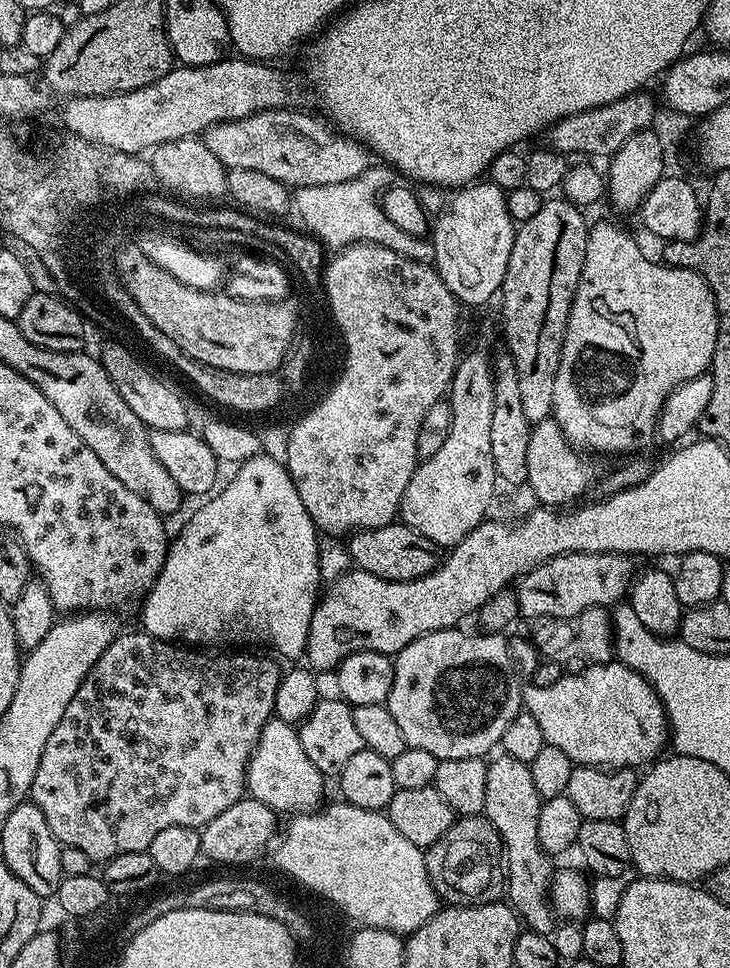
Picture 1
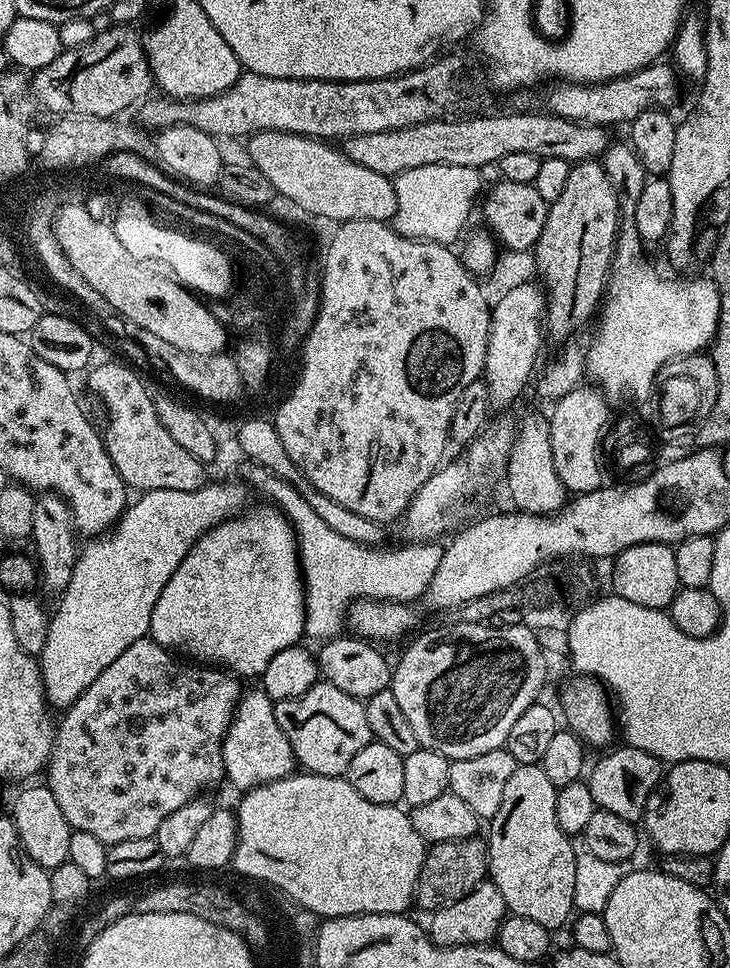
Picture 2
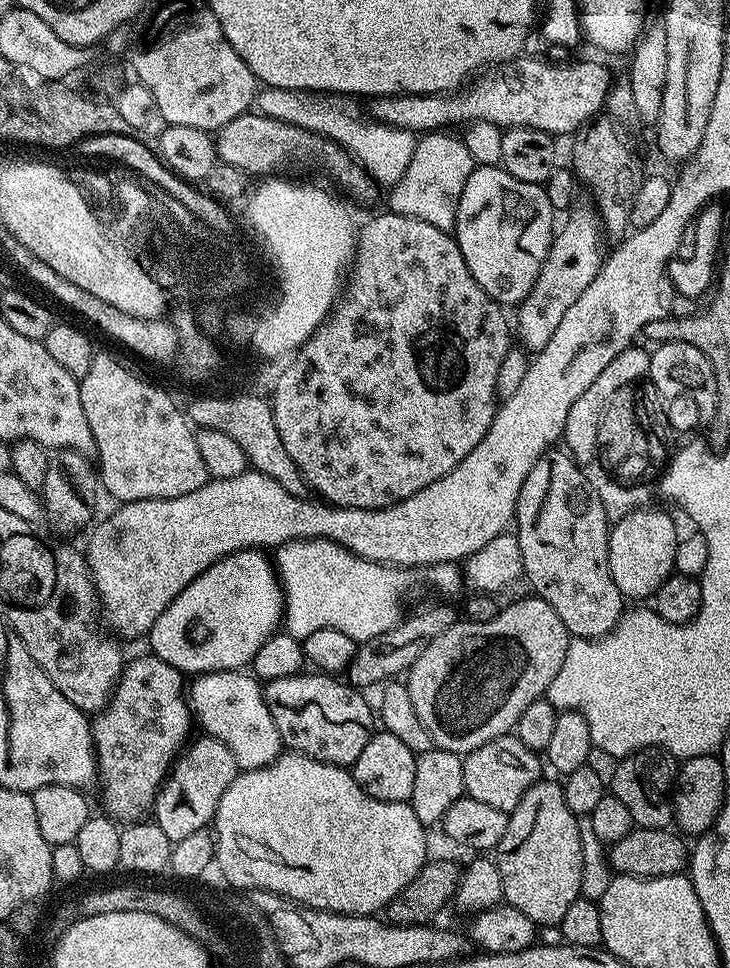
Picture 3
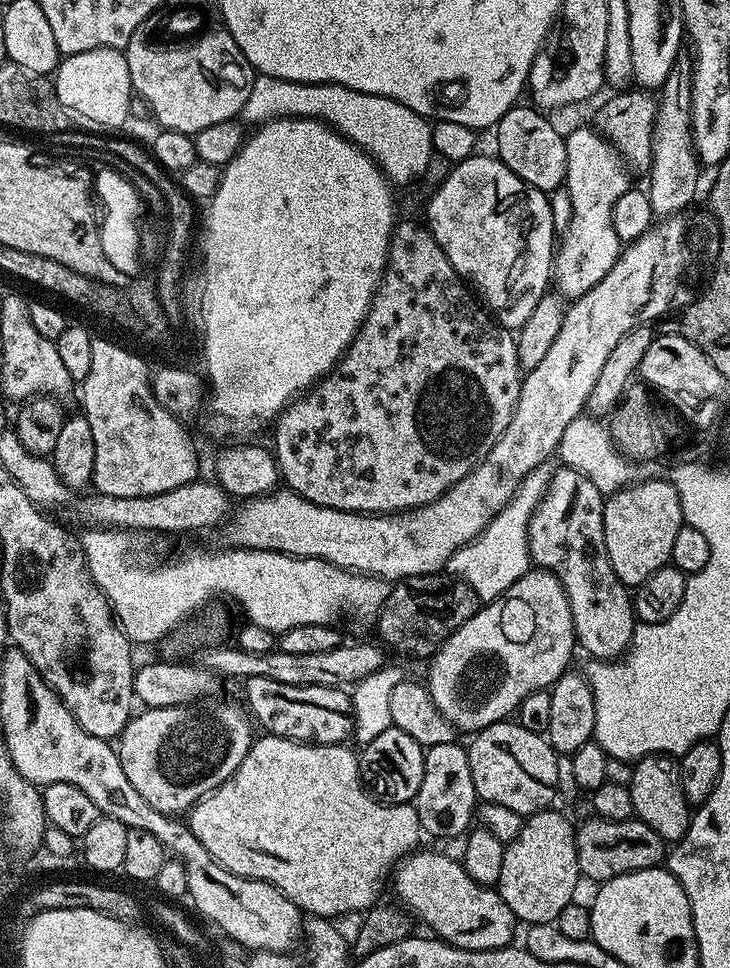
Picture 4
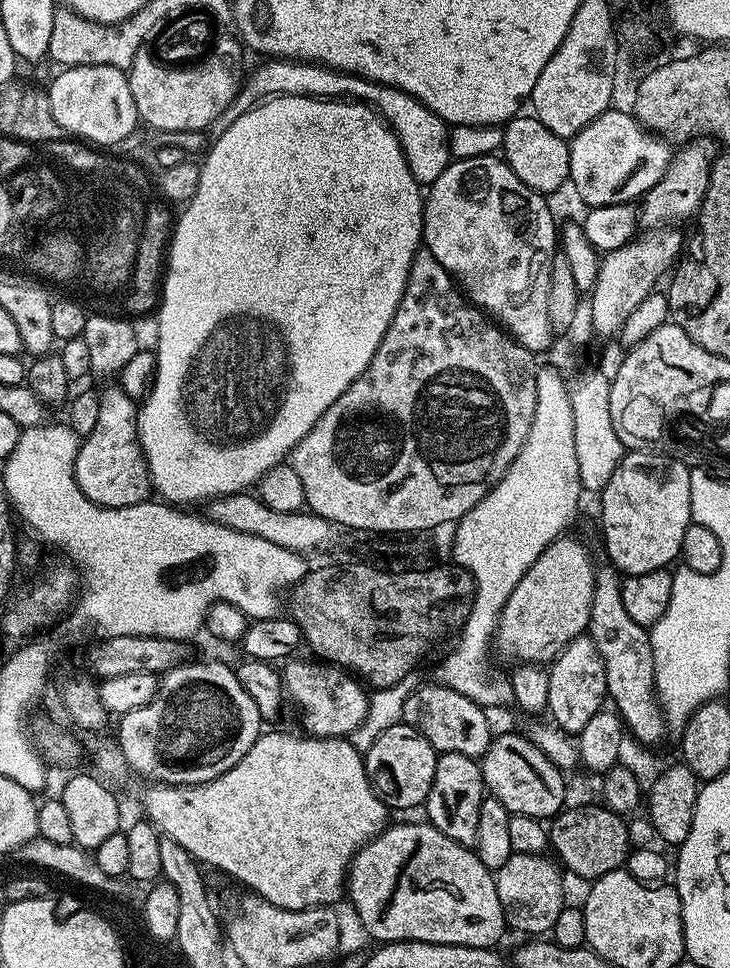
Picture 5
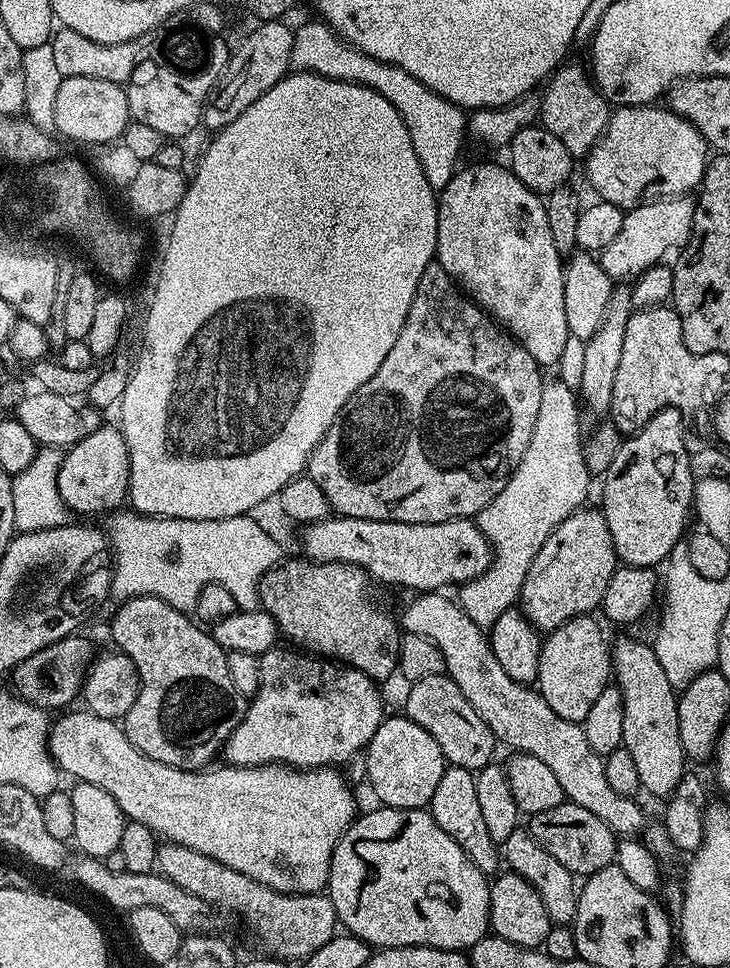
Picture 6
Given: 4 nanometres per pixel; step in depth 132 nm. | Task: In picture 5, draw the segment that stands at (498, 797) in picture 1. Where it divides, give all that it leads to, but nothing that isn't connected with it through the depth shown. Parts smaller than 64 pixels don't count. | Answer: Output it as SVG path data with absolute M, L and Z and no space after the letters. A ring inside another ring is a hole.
M513 852L508 861L494 872L498 898L502 902L504 911L505 925L511 931L513 928L516 932L529 932L527 935L532 938L551 933L554 922L558 922L558 914L566 906L566 900L563 900L565 873L555 859L547 860L546 857L547 855L538 852Z

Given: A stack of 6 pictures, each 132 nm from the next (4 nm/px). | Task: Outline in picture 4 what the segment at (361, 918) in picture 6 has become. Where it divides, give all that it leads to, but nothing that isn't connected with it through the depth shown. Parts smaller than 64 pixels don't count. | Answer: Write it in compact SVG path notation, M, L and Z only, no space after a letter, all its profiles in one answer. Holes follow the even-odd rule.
M413 851L396 865L390 877L391 887L392 884L396 887L397 898L395 897L395 899L419 923L421 920L426 927L433 928L433 930L428 930L435 933L439 939L445 940L447 944L453 944L466 950L494 950L495 948L509 947L513 943L512 935L516 932L518 921L510 910L510 906L506 906L499 891L495 887L474 882L474 878L470 878L470 874L466 874L463 863L457 857L455 860L454 857L447 856L444 852L420 851Z

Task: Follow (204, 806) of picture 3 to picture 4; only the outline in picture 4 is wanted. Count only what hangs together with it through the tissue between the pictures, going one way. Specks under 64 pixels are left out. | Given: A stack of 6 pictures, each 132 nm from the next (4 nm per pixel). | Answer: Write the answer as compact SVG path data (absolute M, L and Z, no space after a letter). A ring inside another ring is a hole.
M205 698L194 704L175 704L165 708L144 708L133 715L120 733L118 751L122 770L126 770L130 786L134 786L154 810L175 817L187 813L203 796L213 792L219 784L225 784L252 749L254 724L245 709L228 700L216 699Z

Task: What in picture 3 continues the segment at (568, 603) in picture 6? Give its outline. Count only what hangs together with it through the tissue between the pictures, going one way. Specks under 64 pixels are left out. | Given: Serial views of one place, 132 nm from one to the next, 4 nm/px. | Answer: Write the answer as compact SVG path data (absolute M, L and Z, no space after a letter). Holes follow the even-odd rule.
M535 594L505 608L503 605L490 622L458 622L427 644L406 673L414 714L426 726L433 745L447 752L467 754L494 738L507 736L515 729L518 718L522 718L522 710L545 695L565 661L569 641L566 626L554 614L554 606Z

